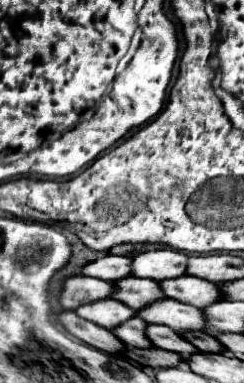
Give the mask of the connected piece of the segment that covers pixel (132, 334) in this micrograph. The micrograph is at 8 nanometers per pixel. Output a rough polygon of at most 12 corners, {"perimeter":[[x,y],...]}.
{"perimeter":[[130,318],[110,330],[126,346],[150,348],[146,322]]}

